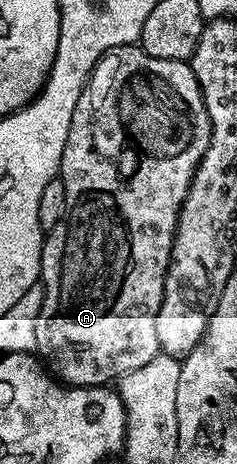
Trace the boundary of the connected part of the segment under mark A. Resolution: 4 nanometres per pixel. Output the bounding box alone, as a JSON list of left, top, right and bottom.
[34,44,211,387]

